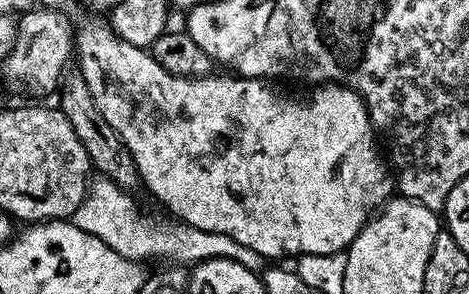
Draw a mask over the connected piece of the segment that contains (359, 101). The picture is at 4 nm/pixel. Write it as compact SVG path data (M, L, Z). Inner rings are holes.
M93 16L97 18L89 18L86 20L82 26L78 25L75 30L75 58L78 58L81 63L79 63L79 69L87 80L87 88L91 88L91 96L95 96L95 104L99 108L99 112L103 112L103 116L107 120L107 124L111 124L111 128L115 128L115 132L119 132L119 136L123 140L125 147L131 152L131 156L135 160L137 165L137 172L140 181L145 182L145 186L170 210L172 217L174 219L180 220L182 223L194 226L195 228L202 229L203 232L213 232L222 233L224 236L231 236L231 239L239 241L240 244L245 244L249 248L253 248L255 252L261 253L268 260L285 260L288 254L293 254L292 256L300 256L307 253L339 253L344 251L352 241L359 236L359 232L364 226L369 222L375 214L378 213L389 202L391 195L395 190L395 178L391 173L390 167L387 165L385 167L385 162L381 159L381 154L377 151L377 142L373 139L373 134L375 135L375 127L373 125L373 120L369 116L369 107L366 106L364 98L357 93L356 90L349 89L348 86L343 86L340 84L325 84L320 88L313 88L306 98L288 98L285 94L280 94L277 90L272 90L270 83L268 81L259 78L243 78L240 76L234 76L229 72L213 72L209 74L208 77L200 78L184 78L183 76L172 75L171 72L167 72L166 68L161 68L159 64L155 62L152 58L150 51L148 49L141 49L136 47L135 44L129 44L127 40L121 39L117 34L113 33L112 27L109 25L108 21L101 16Z

